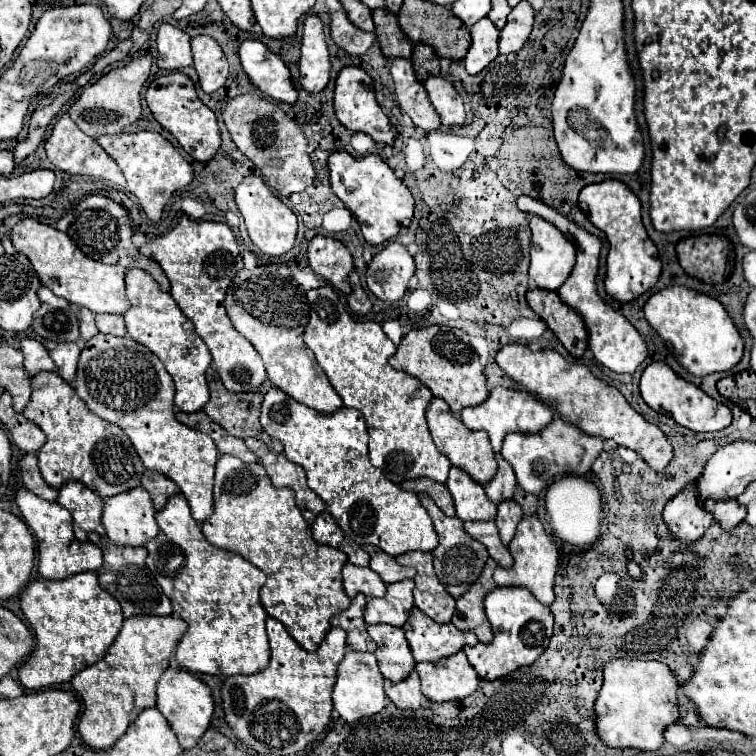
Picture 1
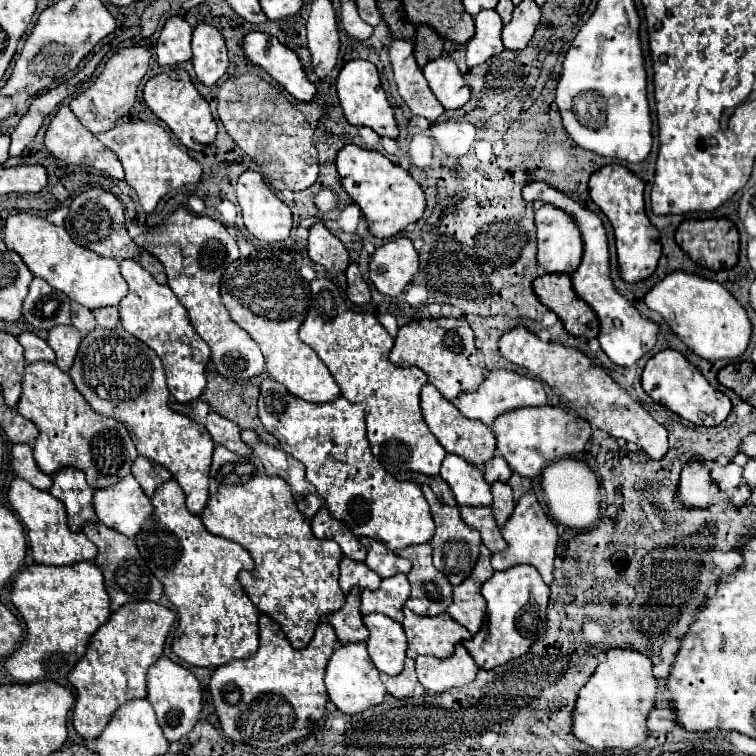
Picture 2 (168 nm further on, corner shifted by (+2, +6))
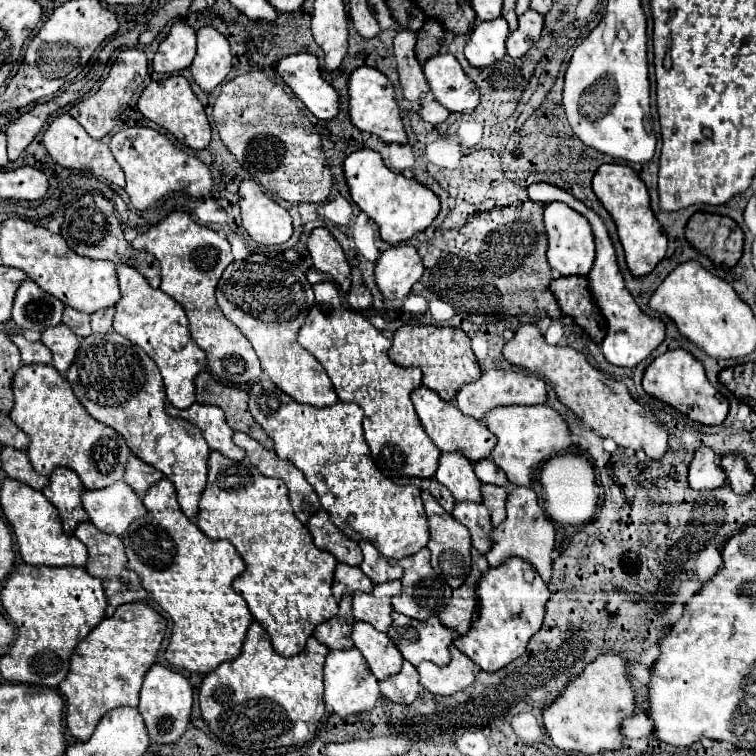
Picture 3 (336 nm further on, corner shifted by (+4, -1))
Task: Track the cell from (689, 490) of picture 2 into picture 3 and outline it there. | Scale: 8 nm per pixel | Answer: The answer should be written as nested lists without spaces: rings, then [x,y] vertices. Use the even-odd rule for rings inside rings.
[[[700,446],[690,462],[690,470],[688,470],[688,484],[692,490],[716,490],[720,486],[724,486],[724,474],[720,470],[720,462],[718,456],[706,448]]]

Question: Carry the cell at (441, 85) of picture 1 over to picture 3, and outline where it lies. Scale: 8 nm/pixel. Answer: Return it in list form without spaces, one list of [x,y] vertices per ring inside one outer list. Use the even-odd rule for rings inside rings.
[[[444,52],[424,64],[424,76],[434,98],[450,112],[472,112],[480,102],[480,92],[462,72],[458,60]]]

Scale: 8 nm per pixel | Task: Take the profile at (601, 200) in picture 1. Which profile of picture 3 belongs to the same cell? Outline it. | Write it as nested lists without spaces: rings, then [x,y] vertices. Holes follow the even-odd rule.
[[[602,164],[594,174],[592,188],[594,188],[594,194],[598,196],[598,200],[602,202],[602,206],[612,216],[612,222],[616,224],[630,272],[636,278],[650,274],[666,254],[666,232],[660,228],[658,220],[654,218],[652,210],[650,210],[650,196],[648,196],[644,182],[628,166]]]

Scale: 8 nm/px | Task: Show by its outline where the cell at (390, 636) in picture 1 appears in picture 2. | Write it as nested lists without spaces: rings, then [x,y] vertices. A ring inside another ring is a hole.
[[[382,613],[364,615],[362,621],[370,631],[366,645],[376,669],[386,675],[400,673],[406,659],[406,635],[402,625]]]

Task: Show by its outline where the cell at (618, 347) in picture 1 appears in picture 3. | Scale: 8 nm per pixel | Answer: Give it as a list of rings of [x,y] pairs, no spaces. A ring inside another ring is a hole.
[[[538,182],[538,184],[528,186],[528,196],[530,196],[530,200],[540,202],[540,204],[564,202],[570,208],[574,208],[576,212],[580,212],[590,222],[594,242],[596,242],[596,258],[594,258],[594,266],[592,266],[592,270],[586,278],[588,278],[588,290],[592,294],[592,300],[594,300],[596,308],[600,310],[600,314],[606,318],[606,324],[608,324],[608,330],[606,330],[606,336],[604,336],[604,342],[602,342],[602,352],[604,352],[604,358],[614,366],[636,368],[642,360],[646,360],[650,356],[650,352],[654,352],[662,344],[662,340],[664,340],[664,322],[656,316],[644,314],[638,308],[638,304],[634,302],[634,298],[630,296],[630,292],[626,290],[622,274],[620,274],[618,264],[616,264],[614,246],[610,242],[610,236],[608,236],[608,230],[606,230],[604,222],[590,208],[586,208],[580,200],[576,200],[572,194],[568,194],[566,190],[562,190],[558,186]]]

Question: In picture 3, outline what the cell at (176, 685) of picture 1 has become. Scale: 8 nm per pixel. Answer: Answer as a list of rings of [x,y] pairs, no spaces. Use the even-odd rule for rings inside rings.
[[[154,664],[144,678],[142,692],[140,692],[140,704],[138,704],[138,710],[146,722],[146,730],[150,738],[156,744],[174,744],[188,728],[190,714],[192,714],[192,702],[194,702],[194,692],[192,692],[190,682],[182,674],[162,664]]]

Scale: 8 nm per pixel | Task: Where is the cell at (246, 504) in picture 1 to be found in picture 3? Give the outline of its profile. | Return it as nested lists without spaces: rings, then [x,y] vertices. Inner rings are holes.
[[[210,452],[208,458],[208,484],[200,498],[198,528],[212,540],[228,540],[240,552],[246,562],[246,572],[242,572],[234,582],[234,590],[246,600],[252,616],[270,634],[272,646],[280,656],[296,656],[304,650],[306,640],[312,636],[314,628],[338,614],[338,602],[332,596],[332,578],[336,568],[336,558],[330,552],[318,550],[312,542],[308,528],[298,522],[292,512],[286,484],[278,478],[268,478],[258,472],[248,460],[234,462],[220,452]]]

